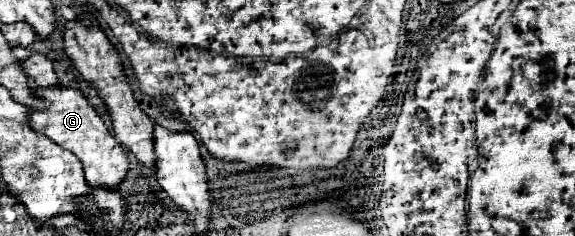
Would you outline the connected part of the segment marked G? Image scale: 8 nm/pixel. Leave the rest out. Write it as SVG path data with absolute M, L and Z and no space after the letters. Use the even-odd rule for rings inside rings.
M43 87L33 91L35 97L49 101L47 109L29 109L29 127L57 145L69 149L79 157L85 169L85 181L89 187L105 187L115 189L121 179L127 175L129 161L123 151L123 147L115 141L113 133L105 129L103 119L95 113L95 109L87 103L81 91L77 89L65 89L65 87Z

